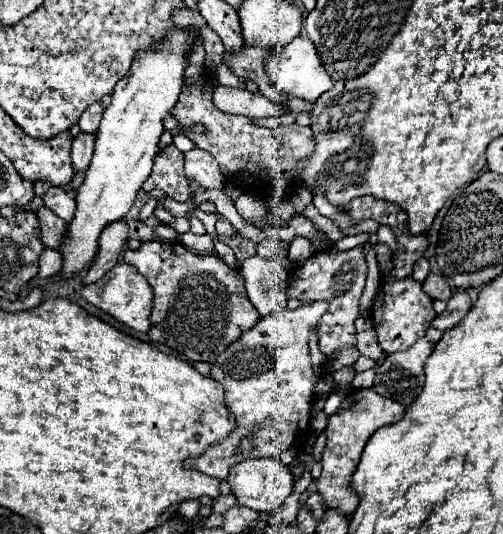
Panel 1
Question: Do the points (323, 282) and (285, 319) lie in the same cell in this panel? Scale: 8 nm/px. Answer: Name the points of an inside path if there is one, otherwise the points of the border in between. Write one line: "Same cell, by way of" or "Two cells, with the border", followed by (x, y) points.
Two cells, with the border (303, 303), (319, 301), (324, 301), (328, 303), (328, 311), (320, 318), (317, 327)

